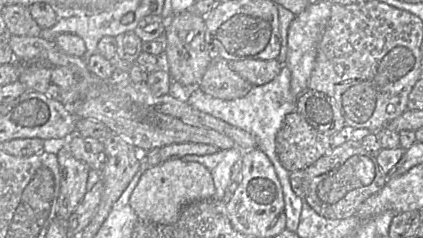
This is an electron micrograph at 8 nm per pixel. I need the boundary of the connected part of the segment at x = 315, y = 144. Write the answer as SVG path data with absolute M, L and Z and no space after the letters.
M297 112L288 114L276 134L276 154L289 172L304 169L329 153L331 138L309 125Z

